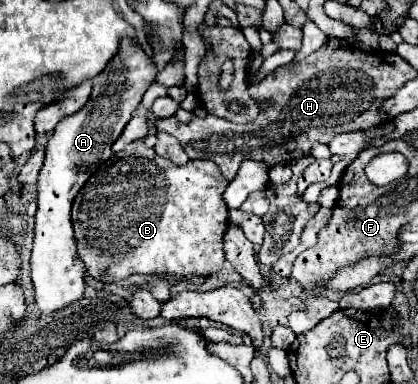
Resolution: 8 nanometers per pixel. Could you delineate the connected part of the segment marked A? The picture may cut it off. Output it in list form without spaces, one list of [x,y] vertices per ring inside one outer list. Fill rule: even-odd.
[[[123,38],[119,52],[111,64],[93,80],[91,100],[87,108],[75,112],[75,116],[63,118],[53,136],[47,142],[45,164],[37,182],[37,214],[35,214],[35,240],[31,254],[31,280],[35,292],[35,304],[43,314],[53,314],[77,300],[85,290],[85,264],[77,256],[77,244],[71,226],[71,204],[81,186],[97,170],[97,166],[113,156],[111,144],[119,138],[125,124],[131,120],[149,84],[155,80],[157,70],[151,58],[139,44]]]

